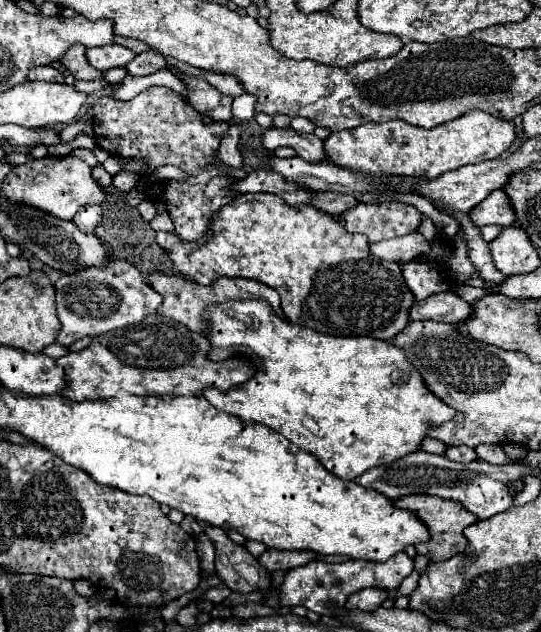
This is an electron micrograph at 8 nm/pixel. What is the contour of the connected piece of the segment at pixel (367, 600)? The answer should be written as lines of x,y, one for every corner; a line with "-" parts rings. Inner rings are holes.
362,589
358,593
354,593
348,601
346,601
346,609
360,609
360,611
376,611
382,601
388,597
388,591
384,589

